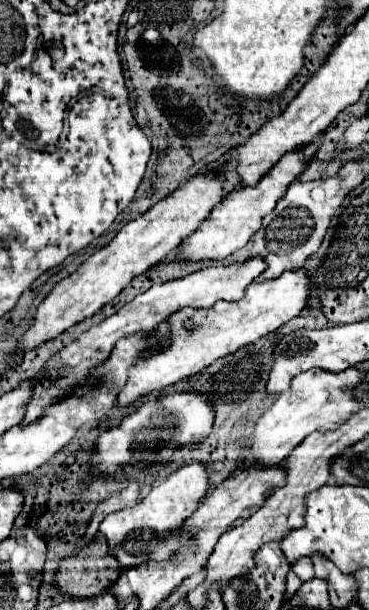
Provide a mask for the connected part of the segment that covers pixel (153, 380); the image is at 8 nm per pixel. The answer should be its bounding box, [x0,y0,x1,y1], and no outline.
[118,269,312,407]

